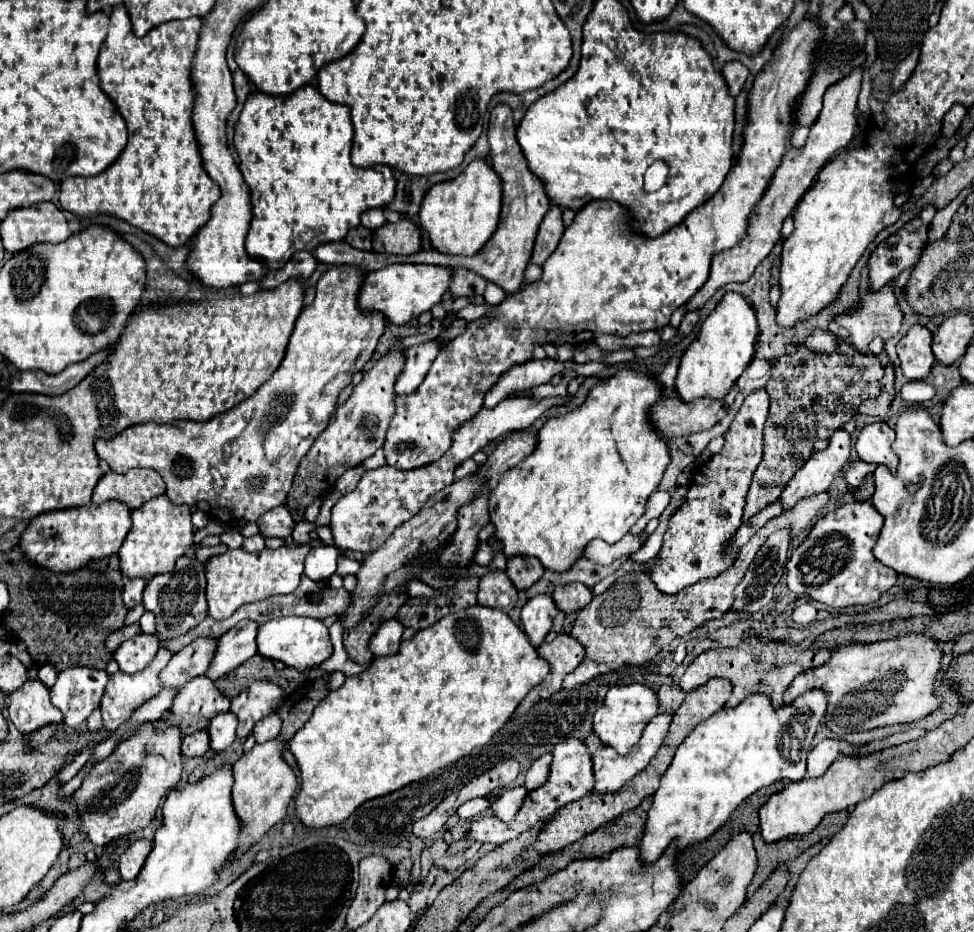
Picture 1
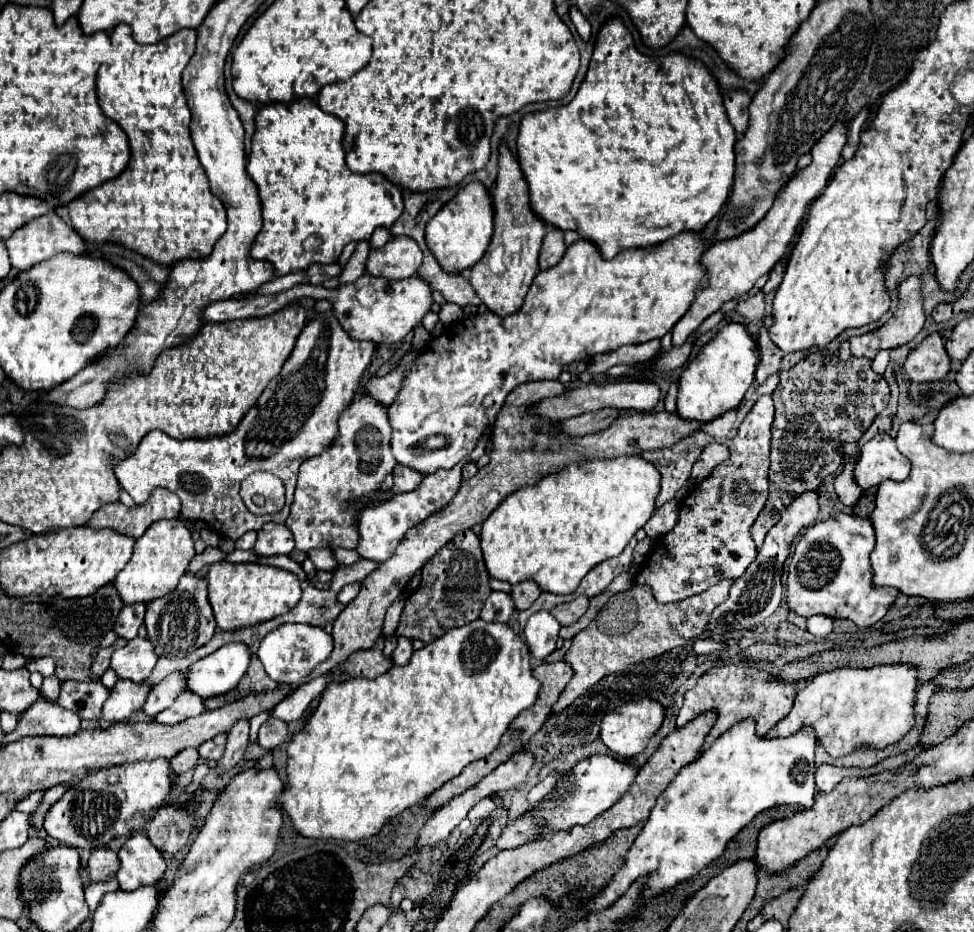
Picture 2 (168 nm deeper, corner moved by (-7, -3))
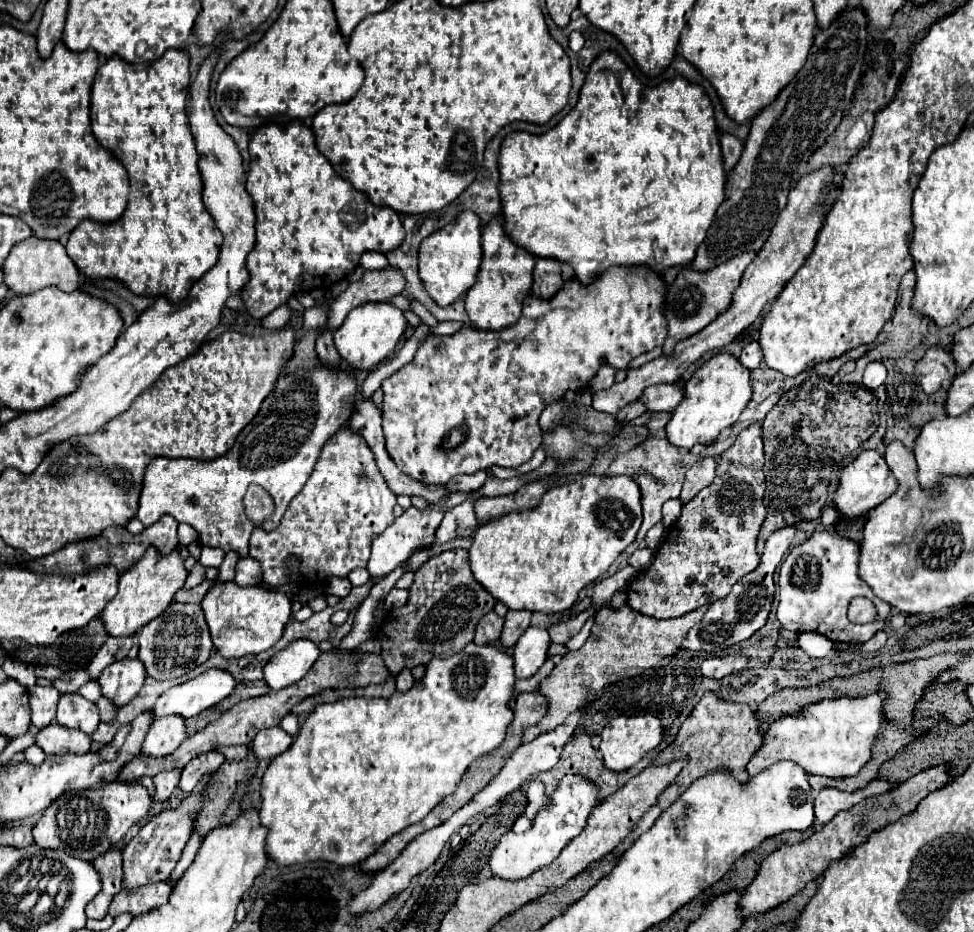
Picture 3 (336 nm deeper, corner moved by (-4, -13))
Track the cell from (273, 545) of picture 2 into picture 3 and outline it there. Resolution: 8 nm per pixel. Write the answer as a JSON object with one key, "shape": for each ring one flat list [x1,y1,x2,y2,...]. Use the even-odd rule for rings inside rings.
{"shape":[[245,557,237,561,235,567,235,579,233,579,239,587,251,587,251,585,259,585,261,583,261,567,255,559]]}

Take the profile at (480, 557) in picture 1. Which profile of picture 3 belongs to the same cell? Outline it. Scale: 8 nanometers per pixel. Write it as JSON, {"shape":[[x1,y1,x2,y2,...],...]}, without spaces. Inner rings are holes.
{"shape":[[581,475,577,481,569,481,549,489,537,509,511,513,481,525,473,535,469,549,469,567,475,581,483,585,497,601,507,609,525,609,531,613,561,613,573,607,579,591,597,581,611,563,635,541,641,527,641,493,639,485,631,477,597,477]]}

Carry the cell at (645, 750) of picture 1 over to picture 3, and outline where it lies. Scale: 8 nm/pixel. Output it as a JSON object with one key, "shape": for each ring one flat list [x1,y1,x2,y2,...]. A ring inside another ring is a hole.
{"shape":[[579,775,563,777,559,787,553,791,551,805,543,807,539,811,539,815,533,821,533,827,527,833,509,831,501,837,499,845,493,849,493,855,489,859,491,873,499,879,519,881,519,879,525,879,527,875,547,867,551,861,555,861,559,857,559,853,563,851,563,847,567,847,567,843,585,829,587,817,597,807,597,801,595,801,597,793,599,793,597,787]]}

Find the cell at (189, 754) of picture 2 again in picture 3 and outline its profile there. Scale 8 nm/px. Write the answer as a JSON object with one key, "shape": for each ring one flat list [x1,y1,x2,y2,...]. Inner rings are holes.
{"shape":[[179,769,163,771,163,773,155,775,155,777,153,777,153,783,155,783,155,795,153,795,153,801,167,801,169,795,173,793,173,789,175,789,177,783,179,783,179,775,181,775]]}

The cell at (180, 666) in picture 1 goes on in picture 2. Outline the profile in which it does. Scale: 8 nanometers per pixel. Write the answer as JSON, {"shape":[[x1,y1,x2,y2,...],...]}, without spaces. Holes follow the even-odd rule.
{"shape":[[186,671,172,673,164,677,158,685,154,685,152,693,148,695,142,711,150,717,156,717,160,711,164,711,182,691,186,691]]}

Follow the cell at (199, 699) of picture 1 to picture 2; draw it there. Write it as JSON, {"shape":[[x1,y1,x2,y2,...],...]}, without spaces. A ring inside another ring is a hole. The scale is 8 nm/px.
{"shape":[[184,691,178,695,178,699,168,709,164,709,162,713,156,715,156,721,164,723,164,725,176,725,180,721,186,721,188,717,202,715,202,711,206,711,204,697,198,697,196,693]]}

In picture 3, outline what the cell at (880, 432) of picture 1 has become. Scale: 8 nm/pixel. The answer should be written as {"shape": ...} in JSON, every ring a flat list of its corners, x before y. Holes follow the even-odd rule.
{"shape":[[863,451,853,463,849,463,847,467,841,469,839,475,839,485,833,493,833,503,835,509,847,517,847,519,855,519,865,515,867,511,879,507,879,503,883,503,897,487,897,481,893,477,893,473,889,471,885,459,877,453,877,451]]}

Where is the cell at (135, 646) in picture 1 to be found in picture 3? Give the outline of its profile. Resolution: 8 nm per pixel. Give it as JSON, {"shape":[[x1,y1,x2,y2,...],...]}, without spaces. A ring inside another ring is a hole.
{"shape":[[121,659,103,669,97,683,101,685,101,695,111,699,115,707,127,705,143,687,145,667,139,659]]}

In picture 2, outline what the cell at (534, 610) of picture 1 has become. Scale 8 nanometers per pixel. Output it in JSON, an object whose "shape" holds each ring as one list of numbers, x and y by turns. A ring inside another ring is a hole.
{"shape":[[538,611,528,619,524,627,524,637,532,659,542,661,556,649,558,631,560,623,556,621,556,617,552,617,550,611]]}

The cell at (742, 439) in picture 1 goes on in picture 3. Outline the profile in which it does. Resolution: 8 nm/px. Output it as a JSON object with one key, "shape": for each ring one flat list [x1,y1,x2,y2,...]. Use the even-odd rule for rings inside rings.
{"shape":[[753,423,739,433,733,447,721,455,721,463,717,465,717,475,709,487,699,491,687,505,683,505,681,517,669,527,665,533,665,541,661,549,655,553,655,559,649,571,643,571,643,579,635,579,627,587,627,605,647,617,655,619,673,619,687,615,703,605,711,605,731,591,731,587,745,575,751,573,759,565,759,555,755,551,755,541,765,521,765,475,763,475,763,441,761,441,761,425]]}

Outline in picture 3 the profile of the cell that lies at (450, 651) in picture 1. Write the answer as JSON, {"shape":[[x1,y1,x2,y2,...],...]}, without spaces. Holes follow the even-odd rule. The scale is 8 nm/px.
{"shape":[[469,643,459,655,447,657,447,659,431,659,425,677,413,685,407,693,395,691,389,699,367,699,367,697,351,697,351,699,341,699,337,703,323,703,317,705,315,711,307,717,305,725,299,729,293,745,279,757,275,757,261,783,261,807,259,807,259,821,263,827,267,827,267,839,265,839,265,851,267,857,273,859,277,865,295,865,295,863,307,863,307,861,329,861,337,863,341,867,353,867,361,861,365,861,369,855,373,855,391,835,397,835,405,827,419,823,445,795,451,795,461,781,463,773,467,767,479,759,481,755,493,751,495,747,501,745,505,739,505,731,513,719,513,713,509,709,509,701,513,695,513,685,515,685,515,675,513,675,513,657,507,655,505,651,491,647,491,645,475,645]]}

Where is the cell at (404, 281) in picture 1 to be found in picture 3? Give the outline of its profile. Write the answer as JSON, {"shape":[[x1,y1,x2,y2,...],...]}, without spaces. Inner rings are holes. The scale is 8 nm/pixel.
{"shape":[[367,303,367,305,353,309,345,317,343,325,335,331,335,347,349,369,371,371,375,369,375,365,385,361,393,353,395,345,405,333,405,327,407,327,407,319,403,317,401,309,389,303]]}

